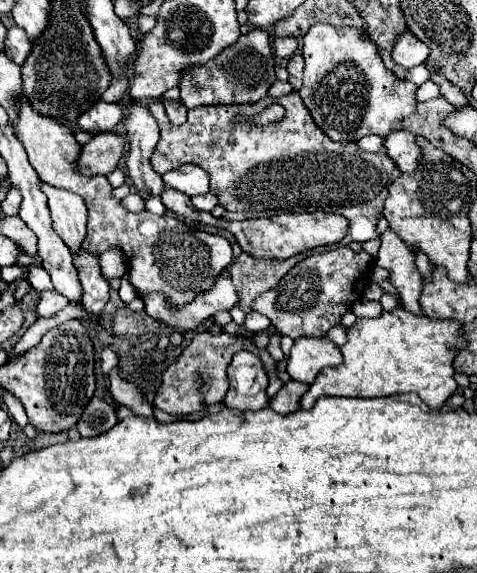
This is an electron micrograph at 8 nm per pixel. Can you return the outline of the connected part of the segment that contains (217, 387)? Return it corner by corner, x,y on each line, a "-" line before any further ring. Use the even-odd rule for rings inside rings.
202,331
202,333
196,333
192,343
182,351
182,355
166,367
166,371
162,375
162,387
158,389
158,393
154,397
154,407
162,409
170,415
190,415
196,411
204,411
208,405
220,403
228,389
226,367
230,365
232,355
238,351
250,351
260,357
260,361
270,377
270,385
268,385
266,393
268,393
268,397
274,397
278,393
278,389
284,385
284,381
278,379
276,361
270,357
270,353
266,349
258,349
246,337
236,337
236,335
228,335
228,333
210,335
210,333

